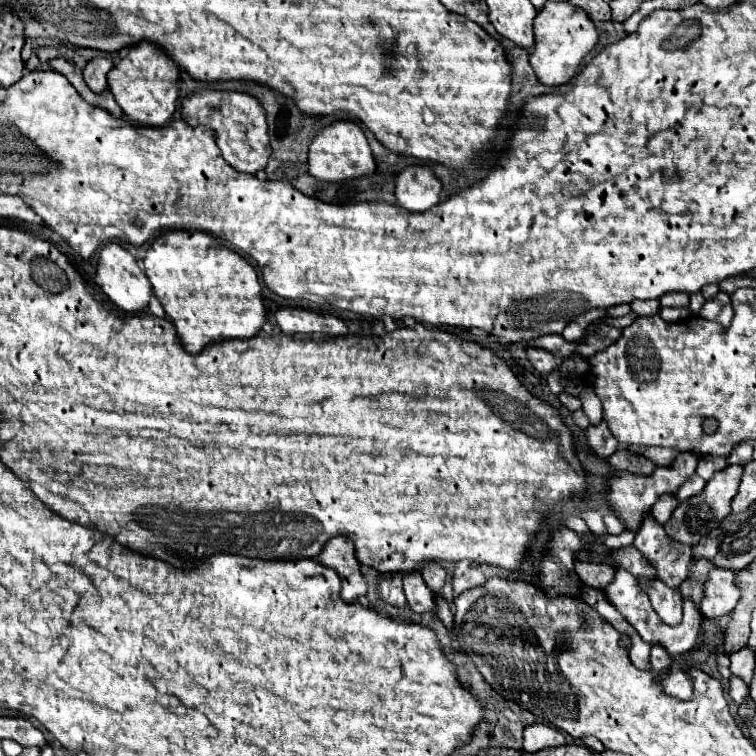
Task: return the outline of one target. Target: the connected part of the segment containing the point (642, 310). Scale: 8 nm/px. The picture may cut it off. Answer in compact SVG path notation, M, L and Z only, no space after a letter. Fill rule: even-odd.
M631 302L631 310L633 310L635 314L645 314L645 316L649 316L649 314L659 312L659 302Z

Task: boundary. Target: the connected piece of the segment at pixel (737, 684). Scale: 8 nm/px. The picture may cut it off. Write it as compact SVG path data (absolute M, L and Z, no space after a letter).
M733 676L731 680L729 680L729 694L731 694L731 698L733 698L733 702L739 706L743 700L745 700L745 696L747 696L747 686L743 684L743 680L741 678L737 678L737 676Z

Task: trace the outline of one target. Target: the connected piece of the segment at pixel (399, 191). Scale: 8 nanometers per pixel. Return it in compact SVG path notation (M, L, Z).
M425 166L405 168L395 182L397 206L407 212L427 212L439 204L441 184Z

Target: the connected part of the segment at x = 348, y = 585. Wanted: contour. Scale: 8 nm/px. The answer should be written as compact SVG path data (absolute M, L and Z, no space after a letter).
M331 538L317 556L317 562L327 568L333 568L339 574L341 594L345 602L353 602L367 592L367 584L361 574L361 564L355 558L355 544L349 538Z

